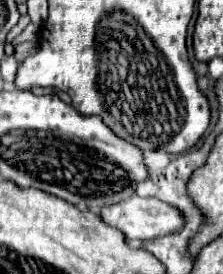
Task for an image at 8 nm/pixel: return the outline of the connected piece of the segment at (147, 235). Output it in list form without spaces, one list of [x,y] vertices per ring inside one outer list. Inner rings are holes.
[[[138,195],[130,197],[128,201],[104,207],[102,219],[104,223],[120,229],[128,241],[146,241],[172,235],[178,233],[186,223],[186,217],[178,207],[160,203],[156,197],[142,199]]]

